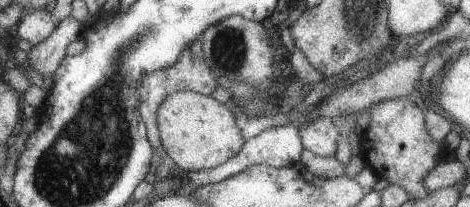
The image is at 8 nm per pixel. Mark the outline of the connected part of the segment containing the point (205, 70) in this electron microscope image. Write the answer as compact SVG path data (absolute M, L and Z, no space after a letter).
M188 49L183 52L183 55L180 56L179 61L174 66L144 75L141 83L137 85L137 91L140 95L140 112L147 124L149 139L155 148L156 154L164 159L167 165L172 164L172 162L160 136L159 108L168 96L178 91L196 91L204 94L204 96L210 96L216 90L216 86L220 84L218 80L219 78L215 75L215 72L207 64L202 64L198 58L194 58L192 52Z

